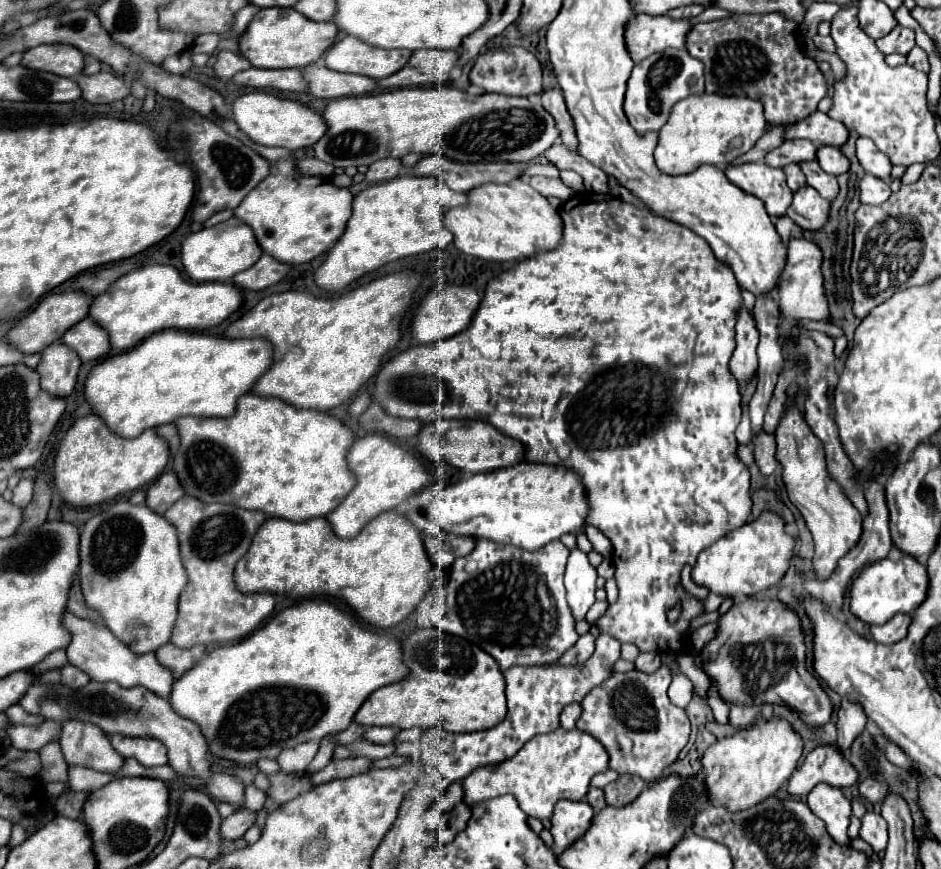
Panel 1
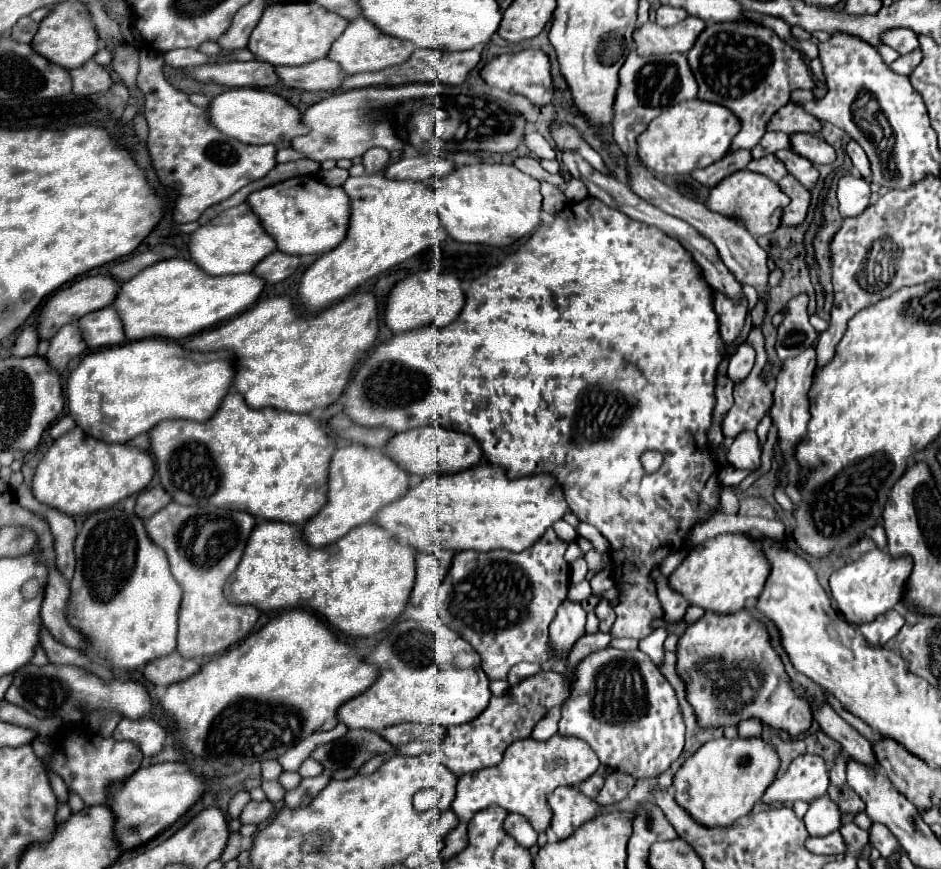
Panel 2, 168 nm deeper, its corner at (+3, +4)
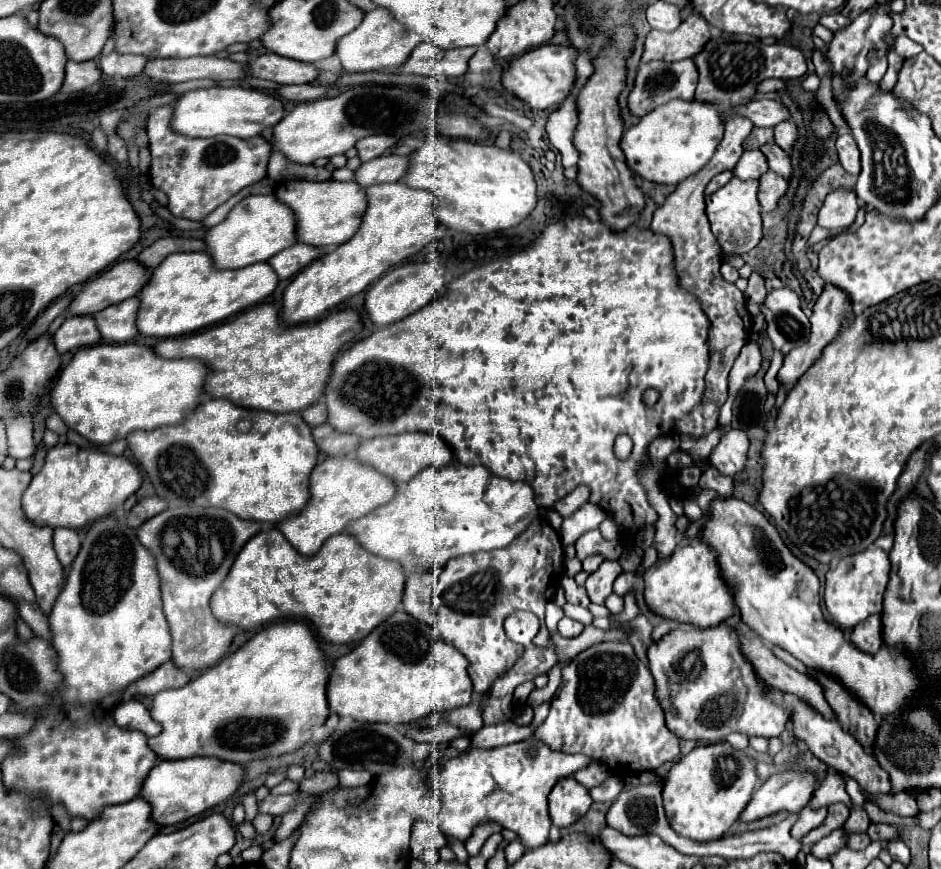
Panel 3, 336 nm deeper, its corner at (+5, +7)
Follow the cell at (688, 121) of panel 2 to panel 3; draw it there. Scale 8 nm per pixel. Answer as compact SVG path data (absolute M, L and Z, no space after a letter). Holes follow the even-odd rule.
M672 100L652 112L648 112L636 126L624 132L620 148L624 150L630 170L642 178L658 184L678 184L684 178L696 174L716 152L724 138L724 122L710 104L696 100Z

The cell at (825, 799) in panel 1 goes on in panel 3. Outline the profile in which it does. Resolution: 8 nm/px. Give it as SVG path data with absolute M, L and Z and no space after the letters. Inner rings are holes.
M806 806L804 810L798 812L798 820L796 820L796 824L792 826L792 836L800 838L800 836L808 834L808 832L814 830L816 826L820 826L820 824L824 822L824 818L826 818L826 808L814 810L814 808Z

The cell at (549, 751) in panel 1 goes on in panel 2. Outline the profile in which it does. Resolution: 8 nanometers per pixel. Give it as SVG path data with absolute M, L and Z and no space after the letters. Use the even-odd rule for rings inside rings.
M550 737L548 741L520 739L510 749L506 749L502 761L494 767L486 767L474 773L466 773L458 779L456 799L452 801L452 811L460 823L470 823L474 813L498 805L508 813L518 813L534 827L536 833L544 833L550 827L550 809L546 797L560 785L580 785L586 777L594 775L600 767L596 753L578 739L570 737Z

